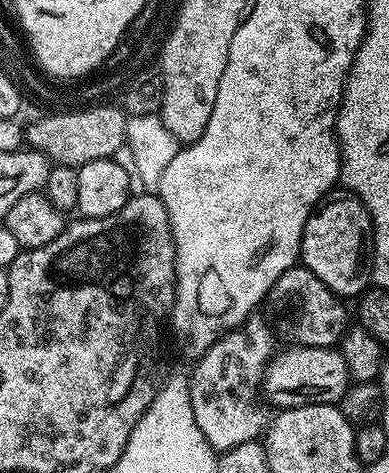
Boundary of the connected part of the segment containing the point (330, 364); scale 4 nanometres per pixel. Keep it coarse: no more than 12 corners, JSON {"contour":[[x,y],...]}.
{"contour":[[290,345],[266,367],[275,408],[341,404],[351,385],[334,347]]}

